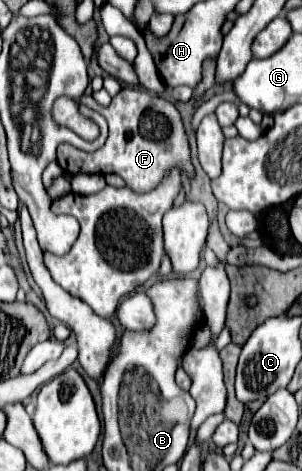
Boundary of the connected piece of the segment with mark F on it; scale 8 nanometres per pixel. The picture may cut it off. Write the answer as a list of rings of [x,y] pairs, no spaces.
[[[124,87],[112,99],[108,107],[98,105],[90,95],[84,95],[72,101],[78,101],[78,105],[86,105],[98,111],[100,115],[104,115],[104,119],[108,121],[108,139],[98,151],[92,151],[92,153],[86,153],[68,143],[62,143],[58,147],[58,163],[66,173],[70,175],[116,173],[124,179],[126,187],[138,193],[146,193],[152,187],[156,187],[156,183],[160,183],[164,173],[174,165],[180,167],[184,173],[188,171],[192,175],[190,147],[188,147],[188,139],[184,133],[184,125],[182,125],[178,109],[168,99],[150,95],[144,89]]]

